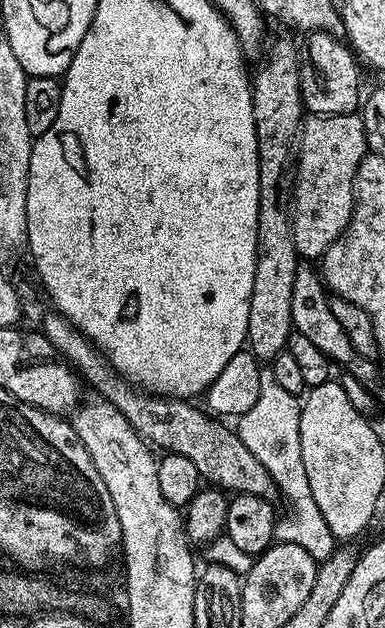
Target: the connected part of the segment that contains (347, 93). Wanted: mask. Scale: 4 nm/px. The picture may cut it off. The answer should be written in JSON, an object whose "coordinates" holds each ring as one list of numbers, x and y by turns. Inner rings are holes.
{"coordinates":[[315,31,303,38,299,50,301,99,309,114,325,117,354,113,361,108,360,93,361,62,355,52,335,33,317,33]]}

